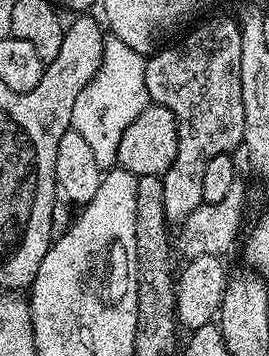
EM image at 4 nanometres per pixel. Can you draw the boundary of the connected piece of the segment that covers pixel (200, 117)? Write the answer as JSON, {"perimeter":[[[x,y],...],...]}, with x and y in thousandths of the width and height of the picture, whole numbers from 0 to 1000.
{"perimeter":[[[807,45],[766,67],[736,65],[717,93],[662,124],[632,121],[565,149],[539,171],[539,258],[572,292],[621,298],[658,346],[658,430],[651,455],[599,497],[606,579],[632,632],[669,632],[755,570],[755,489],[770,455],[822,427],[877,430],[903,404],[903,239],[888,230],[896,70],[851,45]]]}

